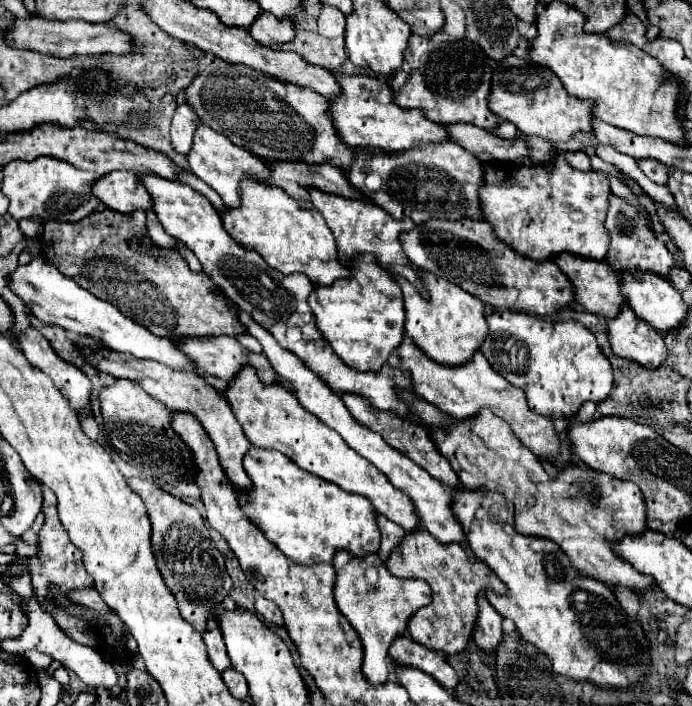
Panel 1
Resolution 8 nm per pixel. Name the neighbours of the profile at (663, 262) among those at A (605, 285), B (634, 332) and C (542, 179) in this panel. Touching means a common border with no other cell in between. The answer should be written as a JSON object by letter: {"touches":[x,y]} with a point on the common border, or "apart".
{"A":{"touches":[612,267]},"B":"apart","C":{"touches":[606,227]}}

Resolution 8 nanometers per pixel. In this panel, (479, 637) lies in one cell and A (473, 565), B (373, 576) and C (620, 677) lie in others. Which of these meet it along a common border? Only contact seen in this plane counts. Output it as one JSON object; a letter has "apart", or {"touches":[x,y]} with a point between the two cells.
{"A":{"touches":[477,614]},"B":"apart","C":{"touches":[493,606]}}

